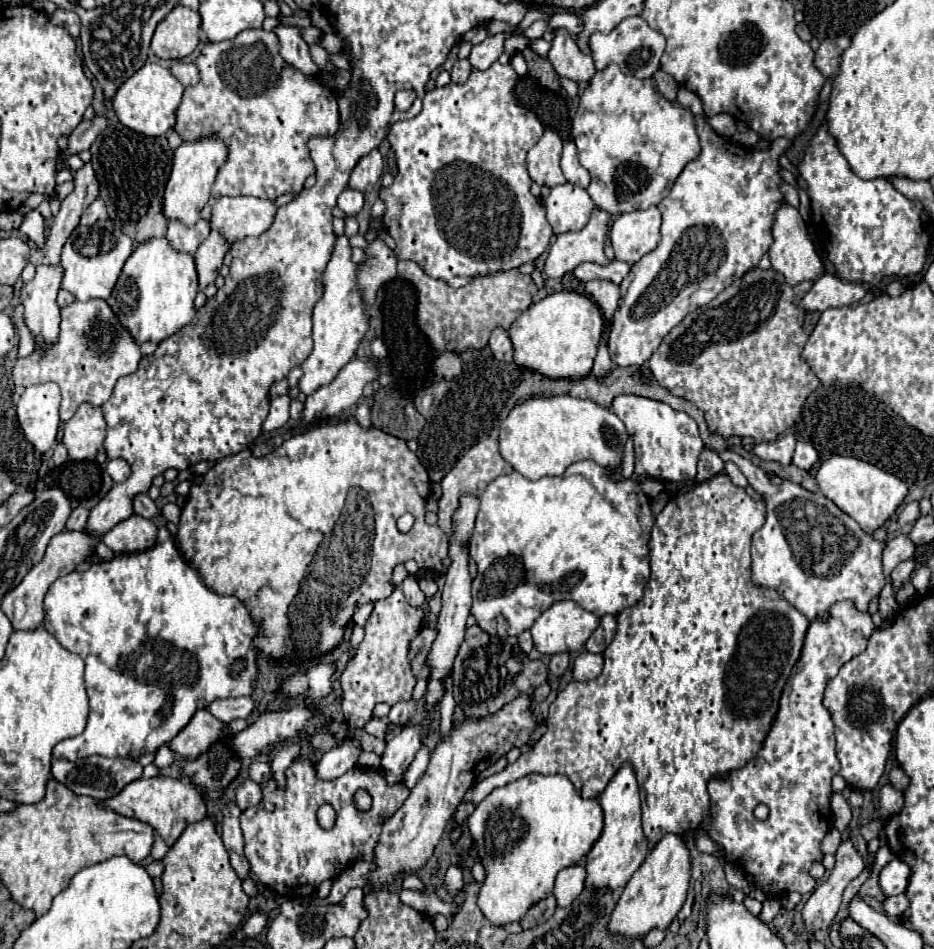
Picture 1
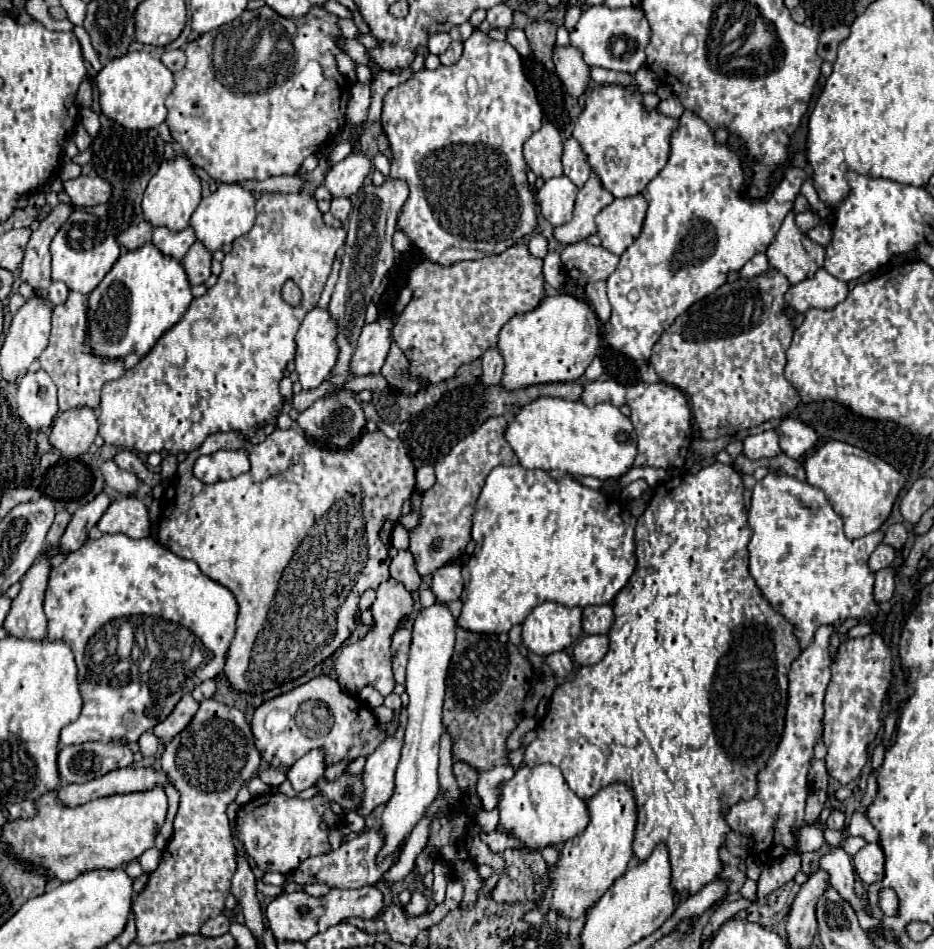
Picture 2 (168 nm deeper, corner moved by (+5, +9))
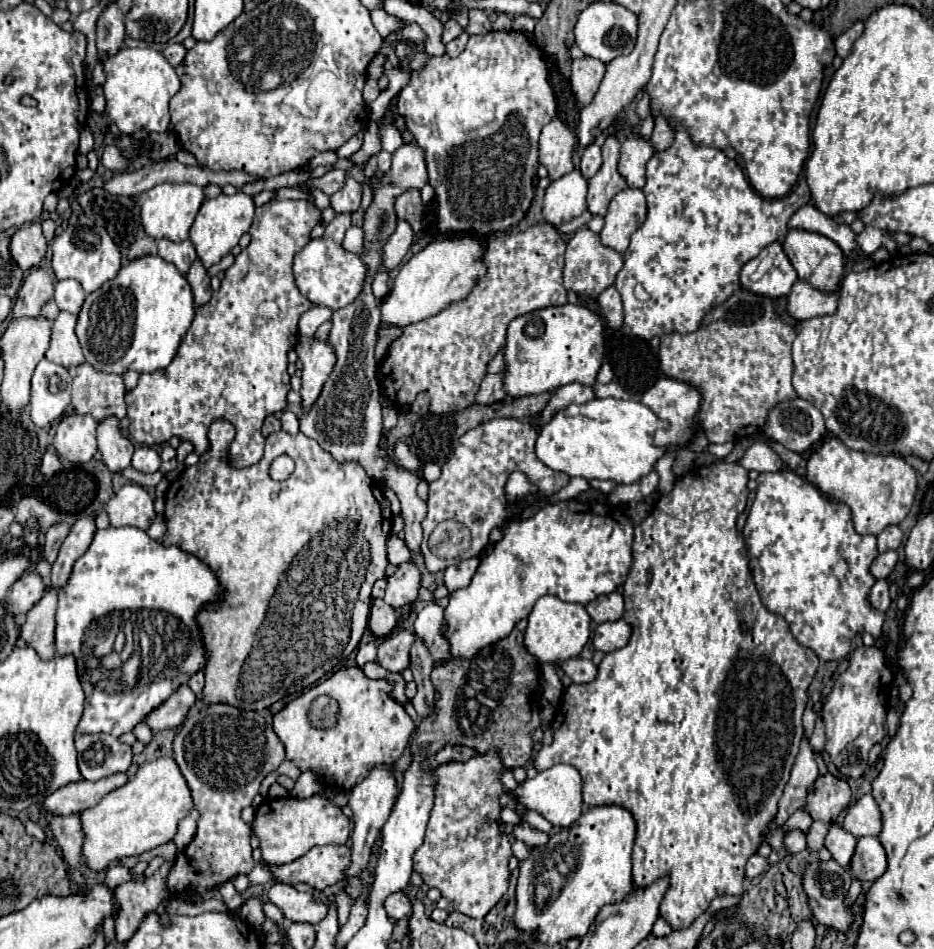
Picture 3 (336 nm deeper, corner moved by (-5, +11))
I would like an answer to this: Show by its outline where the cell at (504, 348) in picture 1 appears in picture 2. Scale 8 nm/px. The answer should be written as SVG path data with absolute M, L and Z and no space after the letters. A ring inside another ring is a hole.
M490 348L482 356L482 380L484 384L500 384L504 360L496 348Z

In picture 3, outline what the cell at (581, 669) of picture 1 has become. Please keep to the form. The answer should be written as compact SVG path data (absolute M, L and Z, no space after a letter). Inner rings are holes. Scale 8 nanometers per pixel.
M624 620L604 622L604 624L598 624L598 628L594 630L592 644L596 650L608 654L612 650L626 646L630 640L630 632L632 632L632 628Z

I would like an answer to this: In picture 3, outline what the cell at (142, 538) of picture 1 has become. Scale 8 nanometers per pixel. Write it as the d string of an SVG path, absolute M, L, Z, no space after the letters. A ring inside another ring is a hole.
M140 484L122 486L114 498L106 504L106 512L110 516L110 524L120 526L136 526L140 530L148 530L152 520L156 518L154 500Z

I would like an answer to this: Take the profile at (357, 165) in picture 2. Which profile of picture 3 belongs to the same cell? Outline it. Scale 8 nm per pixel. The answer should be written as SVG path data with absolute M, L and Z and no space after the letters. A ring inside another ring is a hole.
M346 178L344 184L340 186L340 190L330 198L330 206L340 214L340 212L356 212L360 208L360 200L362 200L362 186L354 180L354 178Z

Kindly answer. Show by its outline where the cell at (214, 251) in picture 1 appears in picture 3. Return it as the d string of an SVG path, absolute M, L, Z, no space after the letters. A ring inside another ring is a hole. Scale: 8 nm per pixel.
M196 258L196 262L192 264L190 272L188 272L188 282L192 286L192 292L194 292L194 302L196 304L206 304L212 296L212 290L210 290L210 274L208 270L204 268L202 260Z

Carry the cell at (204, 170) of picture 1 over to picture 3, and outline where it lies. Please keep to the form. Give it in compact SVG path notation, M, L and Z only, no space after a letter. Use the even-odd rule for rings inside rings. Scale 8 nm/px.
M158 184L154 188L150 188L148 192L142 192L138 202L142 208L142 224L146 234L150 234L152 238L170 238L172 242L182 242L188 238L188 232L194 224L194 218L204 202L206 194L202 186L196 184Z

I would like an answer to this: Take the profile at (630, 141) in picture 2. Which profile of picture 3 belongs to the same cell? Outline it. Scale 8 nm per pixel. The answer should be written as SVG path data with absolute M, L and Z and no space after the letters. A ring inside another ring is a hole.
M632 126L626 132L626 138L620 146L620 160L618 160L618 172L626 180L628 188L642 188L646 178L646 164L656 154L654 144L640 136Z

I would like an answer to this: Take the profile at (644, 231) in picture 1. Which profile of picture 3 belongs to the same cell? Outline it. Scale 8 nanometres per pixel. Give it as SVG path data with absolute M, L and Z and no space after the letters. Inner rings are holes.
M622 190L618 192L604 216L604 228L600 232L602 244L624 254L630 236L646 220L646 196L642 190Z

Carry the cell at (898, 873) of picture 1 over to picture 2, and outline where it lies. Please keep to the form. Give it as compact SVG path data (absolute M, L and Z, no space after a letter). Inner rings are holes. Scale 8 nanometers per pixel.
M866 844L854 854L854 870L864 884L884 878L884 852L878 844Z

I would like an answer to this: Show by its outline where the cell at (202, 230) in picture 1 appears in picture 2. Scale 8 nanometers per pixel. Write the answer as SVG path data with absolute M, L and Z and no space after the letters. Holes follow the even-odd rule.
M154 228L154 234L152 234L152 244L164 256L170 256L176 260L182 260L194 242L196 238L192 228L186 228L182 232L170 232L168 228Z

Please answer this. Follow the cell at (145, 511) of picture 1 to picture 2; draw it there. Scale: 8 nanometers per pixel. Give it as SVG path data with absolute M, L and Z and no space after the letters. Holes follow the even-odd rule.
M114 460L102 462L100 470L102 470L102 476L104 476L104 482L110 488L114 488L114 490L118 490L120 494L126 494L126 496L136 494L136 490L138 490L138 478L132 472L126 472L126 470L118 468L118 464Z

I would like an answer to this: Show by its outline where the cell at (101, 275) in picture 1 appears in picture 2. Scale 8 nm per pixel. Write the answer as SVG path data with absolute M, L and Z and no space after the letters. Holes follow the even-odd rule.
M74 210L72 216L62 224L58 234L54 236L50 244L50 256L52 280L64 282L74 292L90 294L118 260L120 246L114 238L114 232L108 230L108 226L102 220L84 210Z

